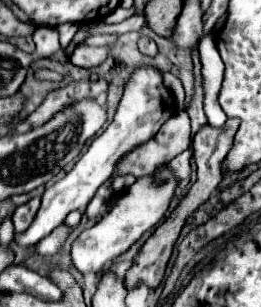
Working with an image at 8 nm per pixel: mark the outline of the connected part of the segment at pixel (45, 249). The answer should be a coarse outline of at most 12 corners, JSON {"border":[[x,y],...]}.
{"border":[[58,226],[36,246],[42,258],[52,258],[70,232]]}

